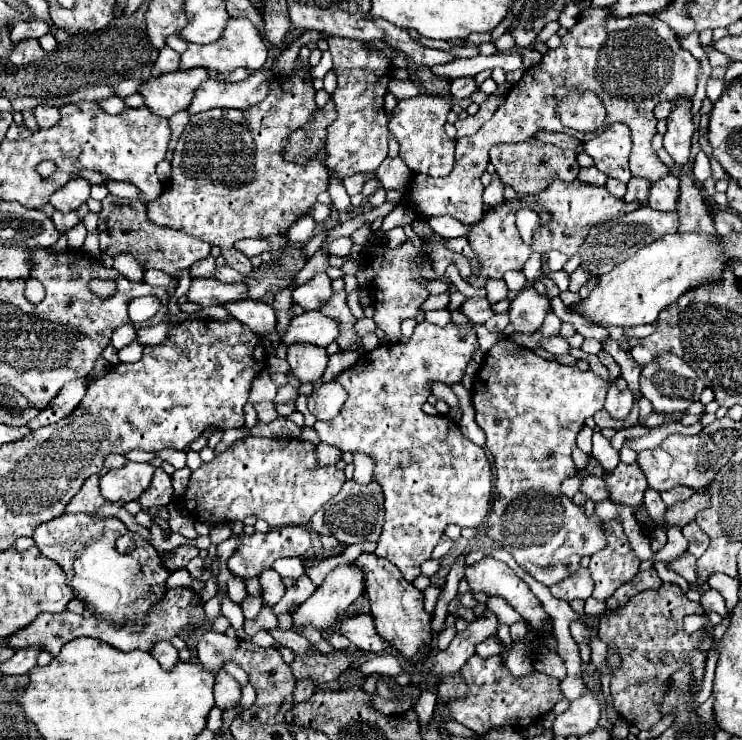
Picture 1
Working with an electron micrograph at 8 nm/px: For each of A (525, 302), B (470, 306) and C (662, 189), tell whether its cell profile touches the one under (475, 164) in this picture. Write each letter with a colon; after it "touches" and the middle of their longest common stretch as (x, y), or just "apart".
A: apart
B: apart
C: touches (660, 178)

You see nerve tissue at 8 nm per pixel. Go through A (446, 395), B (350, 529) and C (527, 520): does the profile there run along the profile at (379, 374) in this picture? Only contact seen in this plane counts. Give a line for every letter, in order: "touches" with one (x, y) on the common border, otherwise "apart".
A: touches (437, 382)
B: touches (384, 505)
C: touches (492, 485)

